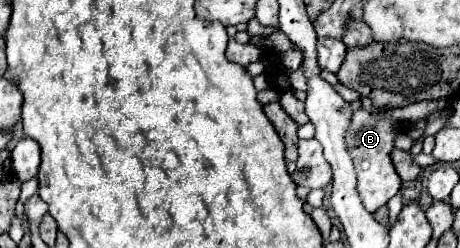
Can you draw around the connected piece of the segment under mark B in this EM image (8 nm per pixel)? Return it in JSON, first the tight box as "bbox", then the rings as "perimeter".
{"bbox":[346,109,402,213],"perimeter":[[[358,109],[352,113],[352,121],[348,125],[348,133],[346,133],[346,143],[348,143],[348,153],[354,161],[354,169],[356,169],[356,179],[358,179],[358,193],[362,199],[362,205],[372,213],[378,207],[386,205],[390,197],[394,197],[400,187],[402,187],[402,179],[398,177],[390,153],[394,149],[394,139],[396,135],[402,131],[400,123],[394,119],[388,119],[386,113],[390,109],[378,109],[378,111],[366,111],[366,109]]]}

